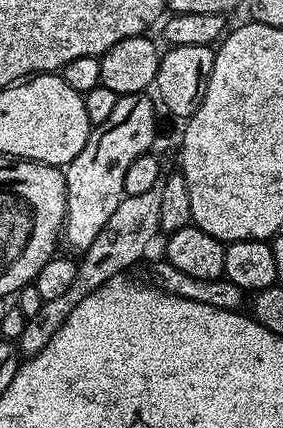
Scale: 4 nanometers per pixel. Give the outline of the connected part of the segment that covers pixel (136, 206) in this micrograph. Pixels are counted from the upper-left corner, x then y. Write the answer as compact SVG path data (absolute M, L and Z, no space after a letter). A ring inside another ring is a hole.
M161 181L144 193L127 195L120 201L116 213L108 217L108 225L100 229L96 241L92 241L92 245L88 245L88 249L81 252L77 260L78 272L76 277L72 277L72 285L68 285L68 289L64 289L64 293L60 293L56 301L43 301L36 317L27 319L24 333L20 333L16 341L16 346L23 356L29 357L40 353L40 349L44 349L44 345L48 345L48 341L56 337L56 329L60 329L60 325L68 321L68 313L72 313L72 309L76 309L76 305L80 305L80 301L84 301L88 293L100 289L100 285L112 281L112 277L126 275L129 267L136 266L145 257L146 250L153 245L154 238L162 231L160 193L164 193Z

